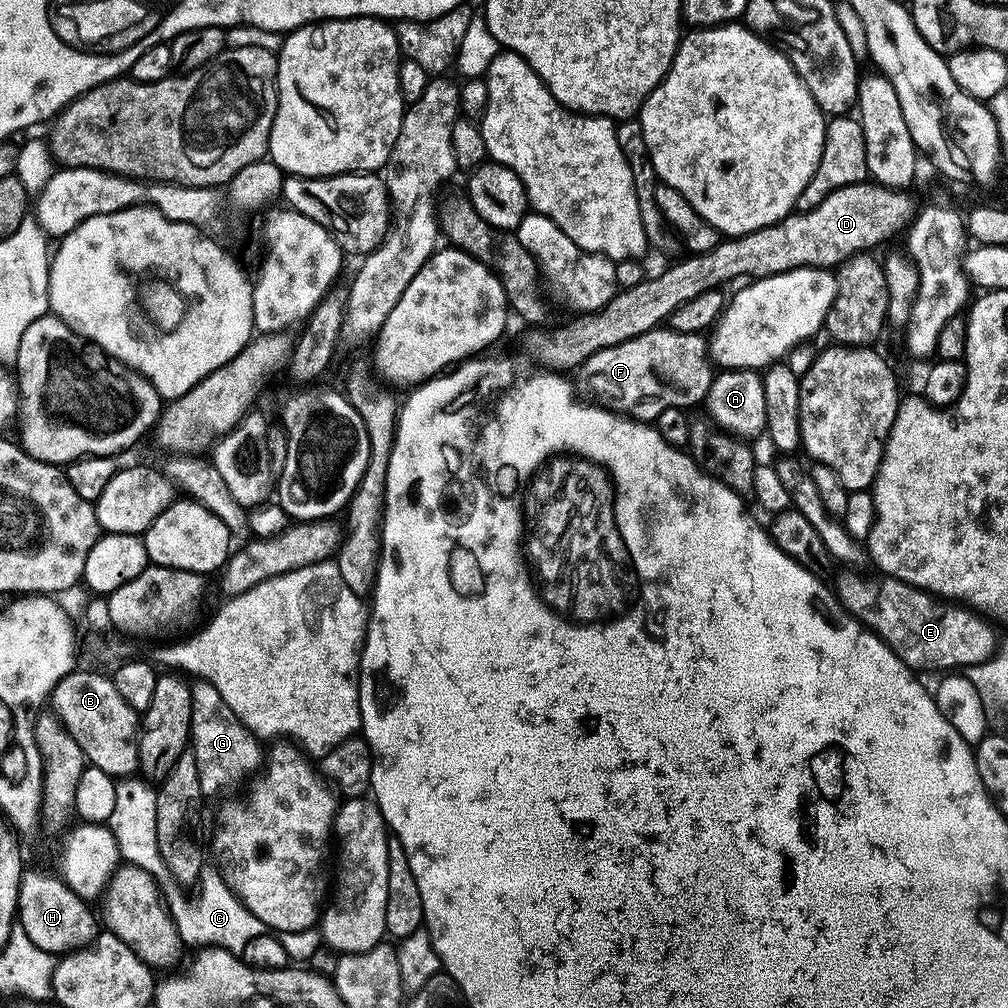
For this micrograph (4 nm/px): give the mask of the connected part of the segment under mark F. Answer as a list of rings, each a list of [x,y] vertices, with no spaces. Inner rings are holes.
[[[661,326],[650,329],[646,334],[638,334],[638,338],[618,342],[618,346],[598,350],[598,354],[580,365],[574,376],[574,388],[585,401],[607,408],[609,412],[619,412],[633,420],[654,422],[658,414],[662,414],[662,410],[692,410],[699,400],[701,403],[707,397],[713,375],[714,364],[710,359],[710,348],[701,333],[682,334],[673,328]]]

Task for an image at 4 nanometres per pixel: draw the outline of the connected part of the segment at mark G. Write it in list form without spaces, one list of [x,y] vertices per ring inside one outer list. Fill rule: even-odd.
[[[197,679],[191,685],[192,690],[192,734],[190,751],[196,755],[198,778],[205,794],[212,794],[219,788],[228,788],[236,784],[252,767],[262,760],[261,741],[242,721],[222,702],[222,694],[214,690],[210,682]]]

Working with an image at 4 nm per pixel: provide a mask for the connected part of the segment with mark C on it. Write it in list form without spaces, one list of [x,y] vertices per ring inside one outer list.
[[[120,778],[116,780],[114,811],[110,813],[110,818],[106,822],[106,826],[114,834],[121,857],[127,863],[146,870],[156,879],[157,884],[163,886],[162,891],[168,901],[168,908],[172,912],[176,929],[185,945],[196,944],[195,946],[225,948],[228,952],[243,953],[246,942],[250,942],[250,938],[265,935],[266,929],[263,922],[254,918],[250,910],[246,910],[246,906],[230,891],[228,883],[216,870],[208,870],[203,873],[198,884],[200,901],[197,904],[192,900],[184,900],[183,894],[180,893],[183,891],[173,883],[173,878],[167,866],[162,862],[162,854],[158,850],[156,788],[143,779],[140,779],[141,781],[136,779]]]

